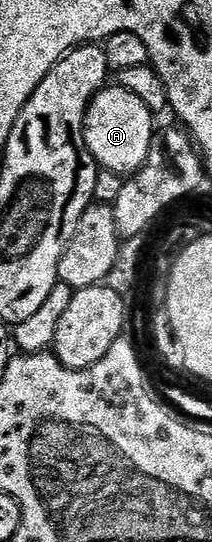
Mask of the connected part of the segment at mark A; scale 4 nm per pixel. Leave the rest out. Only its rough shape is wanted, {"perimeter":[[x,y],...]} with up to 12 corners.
{"perimeter":[[108,85],[88,102],[84,140],[103,170],[143,167],[154,112]]}

